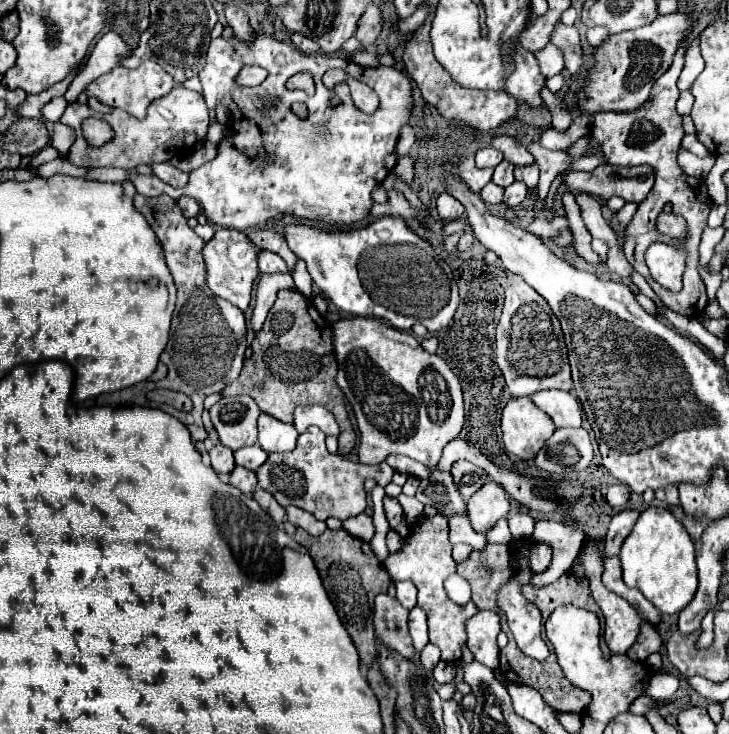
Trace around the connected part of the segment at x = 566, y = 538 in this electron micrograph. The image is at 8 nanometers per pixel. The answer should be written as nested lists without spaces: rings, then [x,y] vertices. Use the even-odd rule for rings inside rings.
[[[538,520],[536,530],[534,530],[534,538],[550,544],[554,550],[554,558],[552,558],[550,568],[542,574],[534,574],[528,582],[534,588],[544,588],[544,586],[554,584],[564,572],[570,570],[574,558],[578,556],[578,552],[582,548],[584,534],[580,530],[574,530],[570,526],[554,522],[554,520]]]

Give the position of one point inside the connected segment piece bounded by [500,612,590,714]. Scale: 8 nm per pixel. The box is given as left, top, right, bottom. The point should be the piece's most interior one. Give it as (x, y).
(546, 677)

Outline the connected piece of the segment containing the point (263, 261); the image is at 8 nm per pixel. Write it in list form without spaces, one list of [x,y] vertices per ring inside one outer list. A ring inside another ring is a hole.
[[[262,250],[258,254],[258,268],[260,268],[262,274],[268,274],[268,272],[286,272],[286,262],[278,254]]]

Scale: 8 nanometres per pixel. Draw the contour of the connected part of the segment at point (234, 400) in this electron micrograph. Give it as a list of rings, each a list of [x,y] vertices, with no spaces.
[[[250,396],[220,398],[210,408],[210,418],[220,436],[220,442],[230,450],[256,444],[258,416],[260,410]]]

